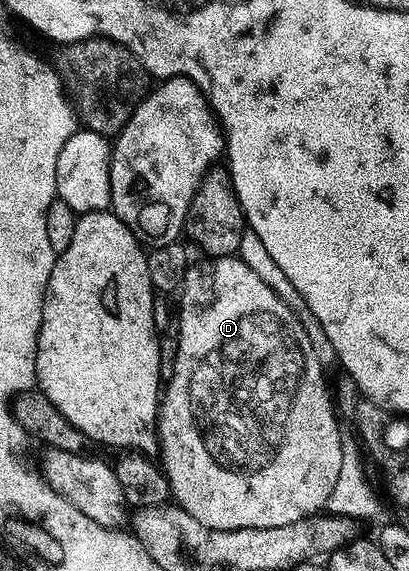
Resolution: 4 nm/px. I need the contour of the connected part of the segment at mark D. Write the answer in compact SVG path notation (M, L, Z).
M237 255L231 257L214 257L212 259L201 259L198 263L190 264L188 271L185 273L185 283L179 290L179 298L181 297L181 317L179 317L179 324L181 329L181 336L179 339L179 351L178 358L175 359L174 375L163 389L163 396L159 401L159 420L157 422L157 431L159 434L159 461L165 471L165 478L169 480L169 492L172 500L176 504L180 505L182 509L186 509L189 514L195 519L199 519L199 523L203 523L207 527L212 529L254 529L255 527L283 527L281 521L287 521L288 523L295 523L299 519L304 517L311 517L320 514L325 509L327 499L331 499L331 490L335 487L333 481L339 480L339 471L337 465L343 467L343 447L337 449L337 442L342 439L343 429L342 426L338 426L333 429L334 423L339 421L338 414L333 413L333 401L329 398L329 389L325 386L325 377L323 374L323 367L319 363L319 359L315 357L314 352L311 349L310 340L307 339L307 333L300 326L299 321L288 310L288 307L284 306L279 297L275 295L275 292L271 287L267 287L263 280L259 279L255 272L251 271L247 263L241 261L241 258Z

